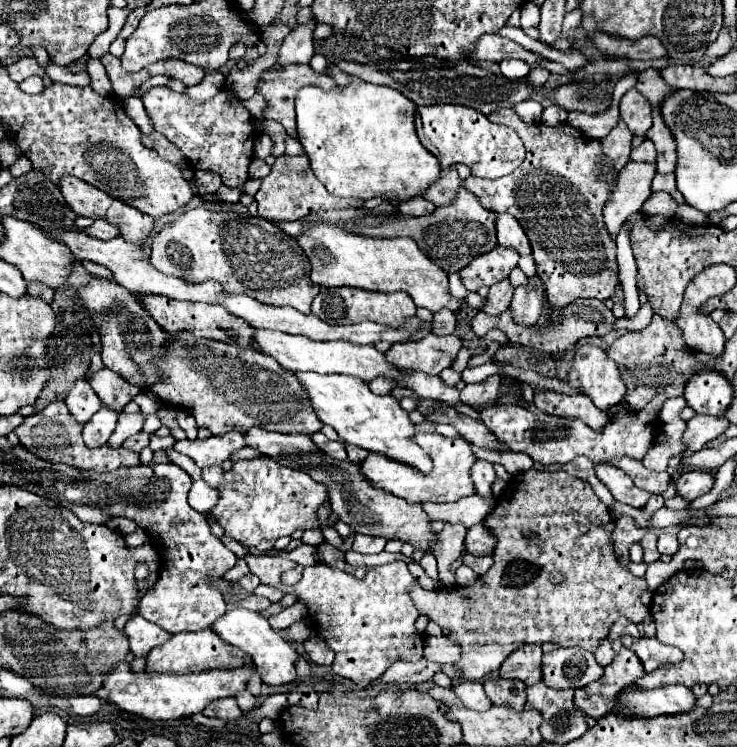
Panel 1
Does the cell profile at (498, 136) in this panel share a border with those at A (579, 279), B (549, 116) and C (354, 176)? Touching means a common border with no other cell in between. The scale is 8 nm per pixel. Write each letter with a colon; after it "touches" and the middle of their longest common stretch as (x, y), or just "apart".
A: touches (518, 137)
B: apart
C: touches (422, 144)

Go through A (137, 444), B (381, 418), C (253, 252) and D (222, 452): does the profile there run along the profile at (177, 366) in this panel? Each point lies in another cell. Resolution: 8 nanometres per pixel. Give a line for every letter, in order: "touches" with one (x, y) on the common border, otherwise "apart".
A: apart
B: touches (309, 398)
C: apart
D: touches (226, 432)

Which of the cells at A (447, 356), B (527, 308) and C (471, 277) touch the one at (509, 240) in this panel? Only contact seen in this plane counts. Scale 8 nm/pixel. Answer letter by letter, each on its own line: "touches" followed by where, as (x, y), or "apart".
A: apart
B: apart
C: touches (509, 248)

